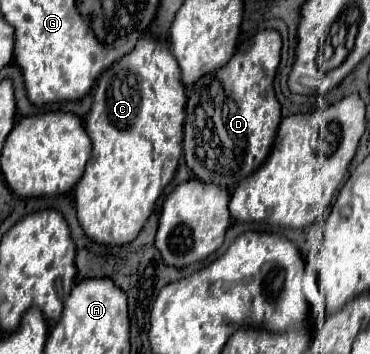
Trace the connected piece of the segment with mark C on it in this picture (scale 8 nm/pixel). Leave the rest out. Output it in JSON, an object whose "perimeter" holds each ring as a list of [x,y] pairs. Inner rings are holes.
{"perimeter":[[[142,38],[136,48],[110,70],[106,70],[94,88],[92,112],[86,118],[86,132],[92,140],[92,156],[84,176],[76,184],[76,212],[84,234],[98,244],[130,244],[142,232],[154,204],[168,182],[174,178],[182,158],[182,126],[184,126],[186,92],[180,82],[180,68],[168,44]]]}

